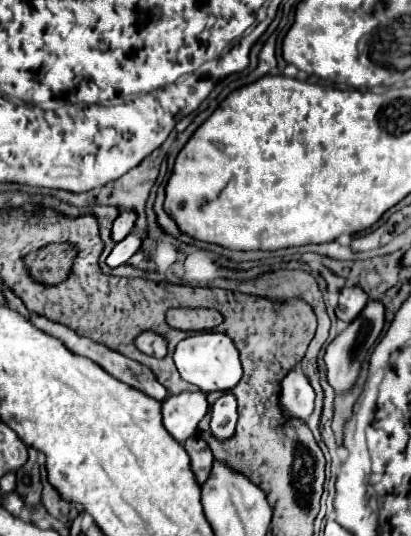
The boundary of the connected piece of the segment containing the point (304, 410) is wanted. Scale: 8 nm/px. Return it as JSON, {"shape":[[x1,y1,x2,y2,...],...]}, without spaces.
{"shape":[[291,371,281,383,279,405,283,411,283,419,285,421,291,421,291,419,305,421,313,411,313,401,315,401,315,393,307,377,303,373]]}

